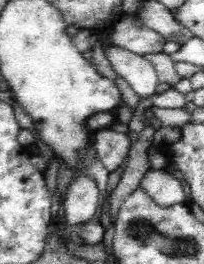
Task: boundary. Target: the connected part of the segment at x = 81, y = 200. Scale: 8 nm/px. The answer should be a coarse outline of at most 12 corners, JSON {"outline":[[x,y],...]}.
{"outline":[[80,175],[68,187],[64,219],[68,227],[94,217],[101,194]]}

